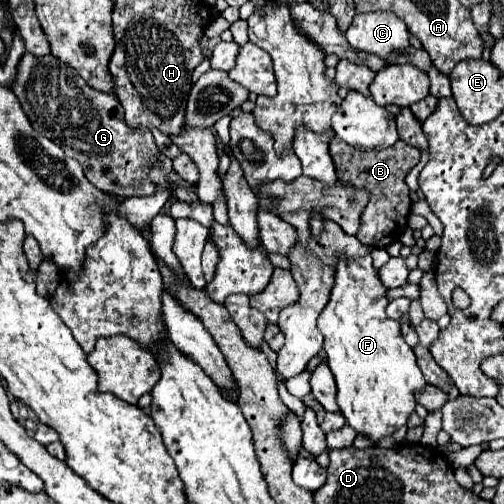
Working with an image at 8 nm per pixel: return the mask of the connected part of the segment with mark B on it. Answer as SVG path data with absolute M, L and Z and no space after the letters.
M338 137L330 141L330 157L336 165L336 177L340 183L348 187L362 187L368 189L370 201L360 215L360 229L356 239L366 247L388 247L390 243L398 241L402 231L406 229L406 219L410 213L410 197L408 185L404 183L408 171L420 161L420 151L402 139L398 139L392 147L384 151L362 151L354 149L348 143L342 143Z

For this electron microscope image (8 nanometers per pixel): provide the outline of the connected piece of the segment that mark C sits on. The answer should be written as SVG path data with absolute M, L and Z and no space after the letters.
M376 11L376 13L356 15L352 25L346 31L346 39L358 51L366 51L366 53L372 53L372 55L382 55L382 59L386 59L388 65L410 63L410 65L422 69L424 73L428 73L434 67L434 63L432 63L432 59L430 59L430 55L428 55L428 51L424 47L416 49L416 47L412 47L408 43L406 23L398 15L394 15L390 11Z

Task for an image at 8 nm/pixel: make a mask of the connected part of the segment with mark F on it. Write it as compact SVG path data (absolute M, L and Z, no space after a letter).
M364 255L360 259L340 259L336 265L336 283L330 301L318 317L318 329L324 335L326 361L338 387L338 407L346 417L346 423L372 445L378 445L380 439L390 437L396 429L408 423L410 415L416 411L416 391L428 385L416 365L412 347L408 347L400 335L400 323L386 317L386 305L386 287L380 283L378 273L372 267L372 257Z

